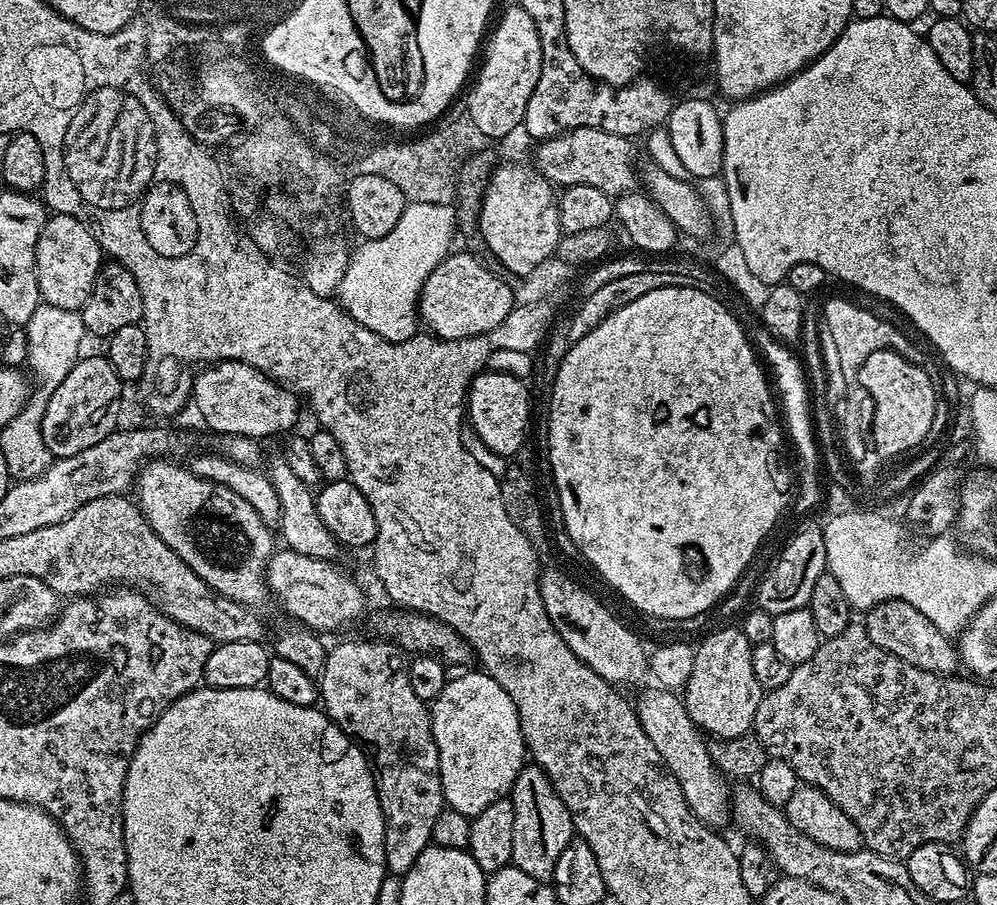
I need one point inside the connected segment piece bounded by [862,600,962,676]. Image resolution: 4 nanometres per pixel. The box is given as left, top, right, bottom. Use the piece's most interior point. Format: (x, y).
(895, 625)

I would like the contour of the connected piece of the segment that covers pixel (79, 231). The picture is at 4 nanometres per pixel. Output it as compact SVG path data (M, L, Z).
M49 215L36 247L36 273L41 301L62 310L79 312L84 307L86 298L90 298L90 290L94 286L94 278L101 263L100 243L87 224L78 218Z

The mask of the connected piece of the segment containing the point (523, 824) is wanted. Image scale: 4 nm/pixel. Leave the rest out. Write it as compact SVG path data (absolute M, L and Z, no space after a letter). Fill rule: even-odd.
M535 762L525 763L520 769L512 787L510 799L514 806L514 854L511 867L530 874L530 878L551 881L558 857L574 839L570 810L566 810L550 778Z

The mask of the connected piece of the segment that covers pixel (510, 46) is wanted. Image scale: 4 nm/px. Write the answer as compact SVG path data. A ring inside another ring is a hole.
M519 6L506 9L494 28L495 24L487 41L484 65L480 73L479 68L475 73L476 85L467 89L466 111L482 134L493 140L503 140L515 127L524 123L526 102L530 102L530 94L534 94L534 86L538 86L538 74L542 70L542 46L534 18L530 18L530 14Z

